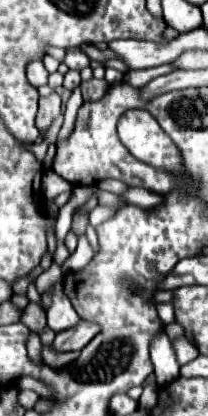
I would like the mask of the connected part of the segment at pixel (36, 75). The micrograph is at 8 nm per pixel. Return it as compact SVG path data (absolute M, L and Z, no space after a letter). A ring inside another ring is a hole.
M35 60L27 66L27 80L31 86L39 88L39 86L45 86L47 84L47 78L49 78L49 72L45 70L43 62L41 60Z

